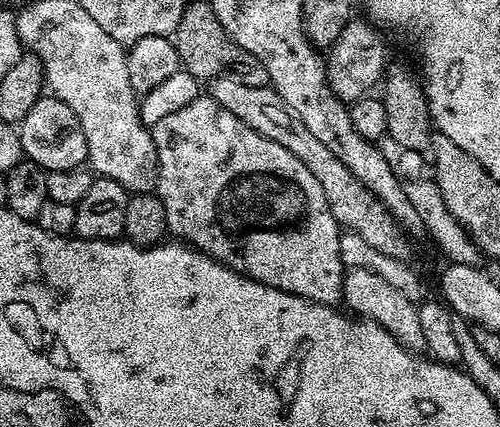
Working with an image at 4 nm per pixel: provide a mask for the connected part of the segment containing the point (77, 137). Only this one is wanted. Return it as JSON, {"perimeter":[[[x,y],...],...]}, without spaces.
{"perimeter":[[[43,94],[36,105],[28,109],[16,130],[23,156],[45,172],[76,171],[88,160],[88,141],[84,141],[84,129],[80,129],[76,113],[72,113],[72,109],[54,95]]]}

